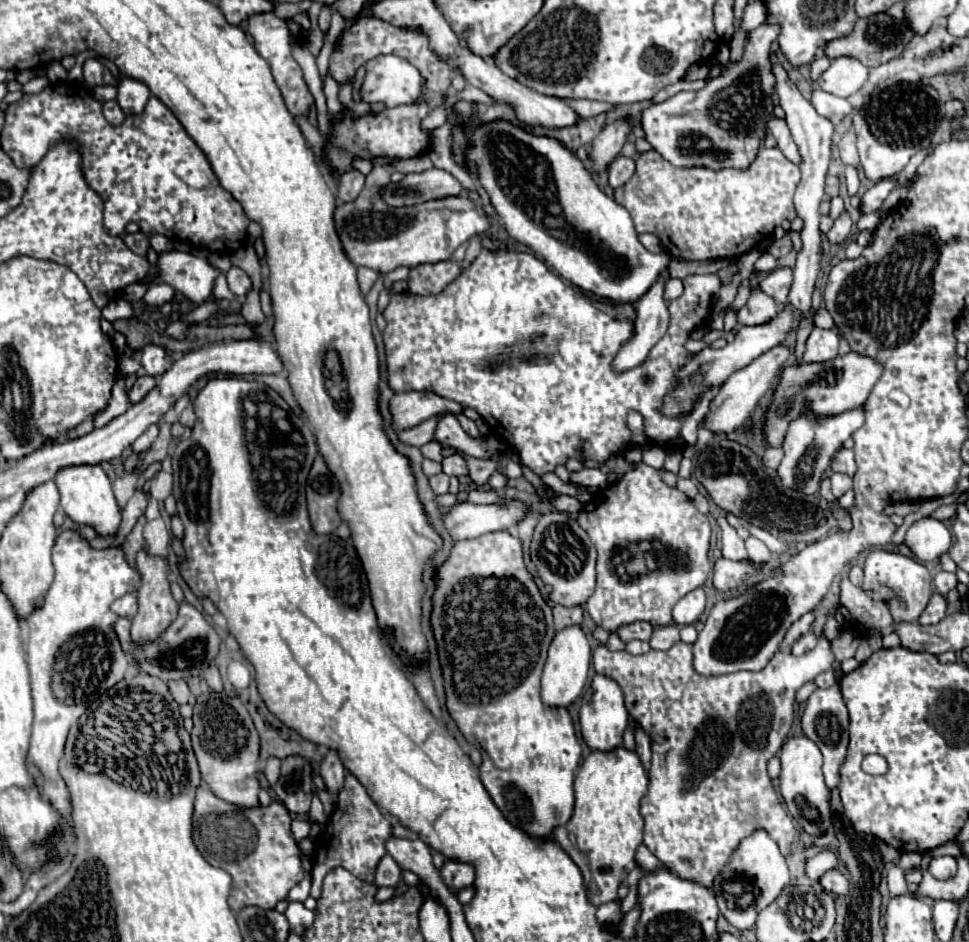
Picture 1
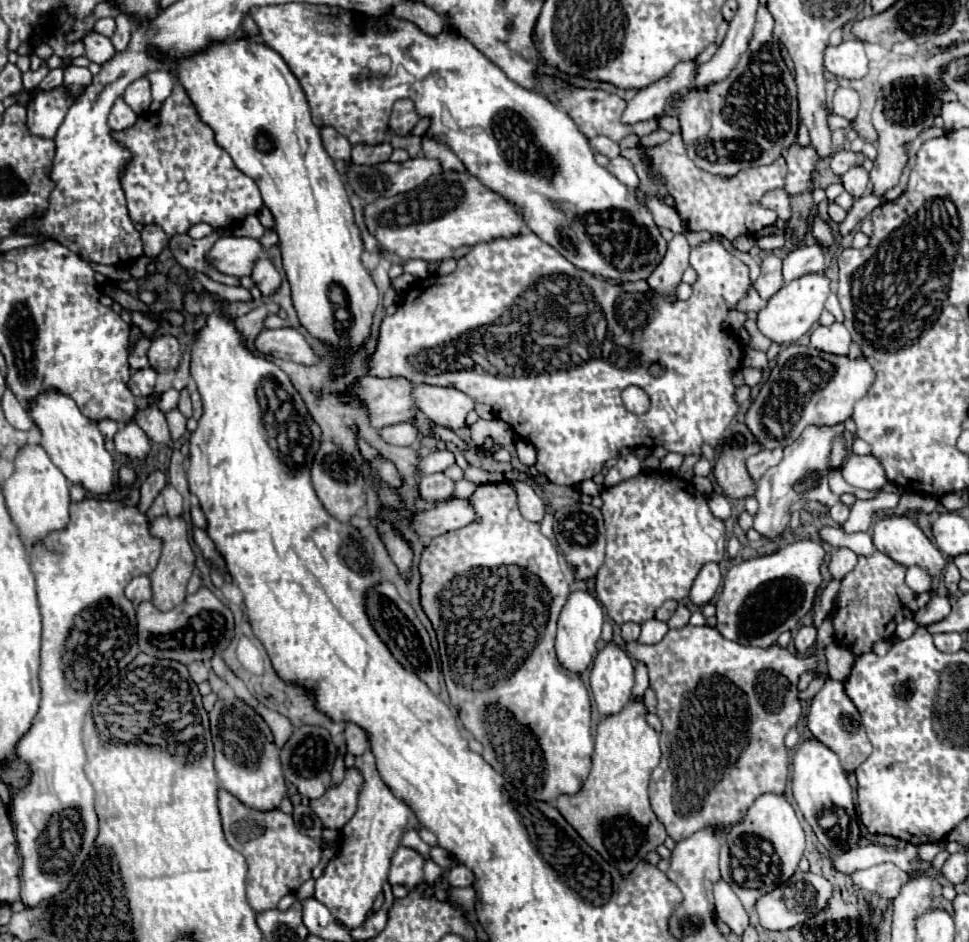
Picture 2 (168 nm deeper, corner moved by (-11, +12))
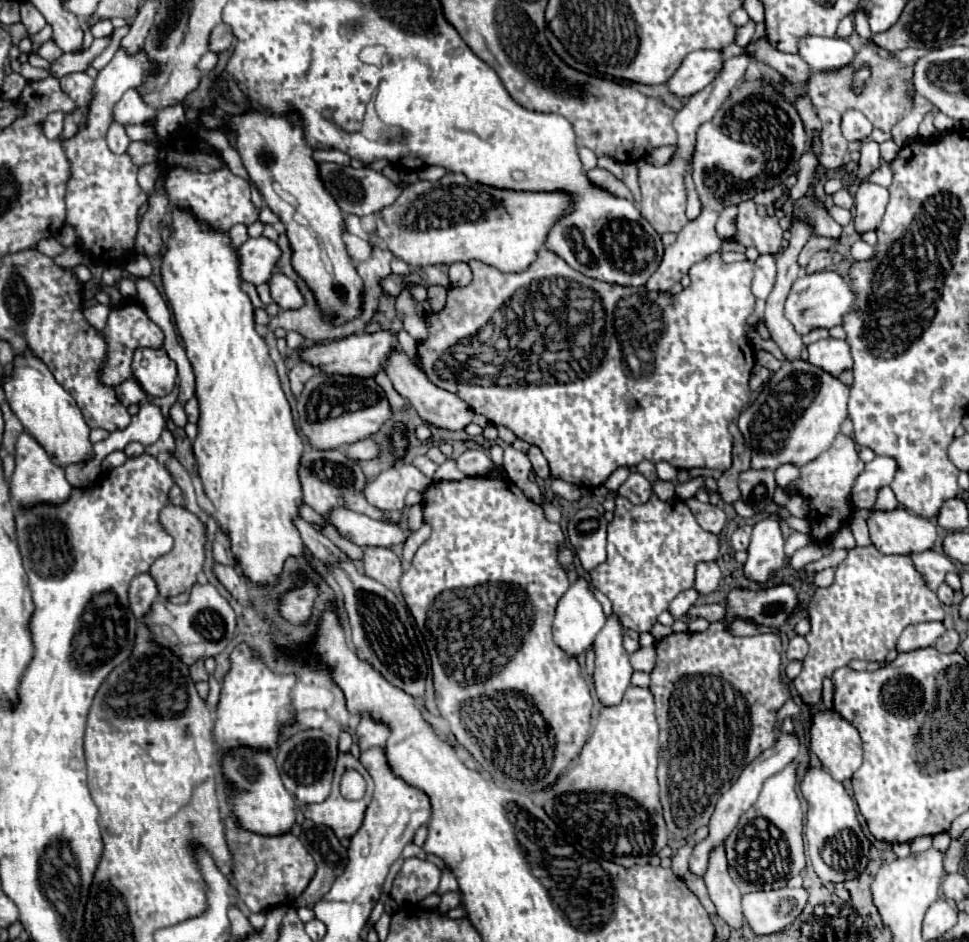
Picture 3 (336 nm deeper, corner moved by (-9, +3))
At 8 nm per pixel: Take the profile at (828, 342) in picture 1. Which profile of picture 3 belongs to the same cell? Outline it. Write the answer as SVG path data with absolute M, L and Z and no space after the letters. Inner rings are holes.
M821 339L817 343L807 345L807 353L809 353L809 363L831 373L833 377L839 377L845 369L851 369L853 359L849 353L849 345L847 341L841 339Z

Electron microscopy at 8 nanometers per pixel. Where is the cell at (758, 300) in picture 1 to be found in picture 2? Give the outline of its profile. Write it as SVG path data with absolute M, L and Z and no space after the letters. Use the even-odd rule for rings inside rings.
M767 254L763 256L761 274L755 282L755 290L763 300L769 300L773 294L777 294L783 288L783 276L781 276L781 258Z

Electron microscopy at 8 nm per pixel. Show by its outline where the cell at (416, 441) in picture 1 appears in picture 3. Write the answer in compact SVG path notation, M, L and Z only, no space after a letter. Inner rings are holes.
M361 439L357 443L351 443L345 449L345 455L351 457L351 461L367 461L367 459L375 459L379 455L379 445L371 439Z

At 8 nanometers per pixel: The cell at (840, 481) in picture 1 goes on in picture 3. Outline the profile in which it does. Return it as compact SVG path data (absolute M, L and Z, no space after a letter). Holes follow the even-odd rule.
M875 457L871 463L867 463L865 471L857 477L851 491L855 509L871 509L875 505L877 491L893 481L895 471L897 461L893 457Z

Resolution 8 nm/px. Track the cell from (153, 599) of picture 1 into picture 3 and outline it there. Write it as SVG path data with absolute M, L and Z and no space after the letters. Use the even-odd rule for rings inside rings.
M169 503L169 505L165 505L161 509L161 523L169 531L169 535L175 539L175 545L167 555L159 557L151 565L149 573L155 579L161 597L173 597L173 595L179 595L179 593L183 593L183 591L187 591L187 589L191 589L195 585L197 573L203 569L203 563L205 563L207 529L205 529L203 521L197 515L193 515L185 507L173 505L173 503Z

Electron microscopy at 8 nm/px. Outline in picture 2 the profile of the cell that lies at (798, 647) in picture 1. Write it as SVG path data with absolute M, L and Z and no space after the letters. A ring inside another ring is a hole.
M803 626L797 636L795 636L795 648L799 654L805 654L817 640L817 630L815 626Z

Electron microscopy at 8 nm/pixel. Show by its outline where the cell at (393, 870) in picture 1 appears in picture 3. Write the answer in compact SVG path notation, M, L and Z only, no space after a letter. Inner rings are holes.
M405 859L399 877L393 883L391 897L403 905L403 903L417 903L423 897L437 891L441 879L441 871L421 859Z

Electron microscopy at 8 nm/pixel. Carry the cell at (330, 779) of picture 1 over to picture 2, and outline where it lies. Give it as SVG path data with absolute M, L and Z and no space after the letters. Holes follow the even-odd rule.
M347 724L345 742L347 742L347 752L353 754L355 758L361 756L369 748L369 742L367 742L365 732L359 726L355 726L355 724Z

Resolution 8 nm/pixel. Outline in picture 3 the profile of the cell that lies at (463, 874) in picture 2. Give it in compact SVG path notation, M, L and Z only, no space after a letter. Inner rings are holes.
M449 891L449 893L441 895L441 903L439 903L439 907L437 907L437 913L439 913L439 915L445 915L449 909L455 909L455 907L459 907L459 905L461 905L461 893Z

